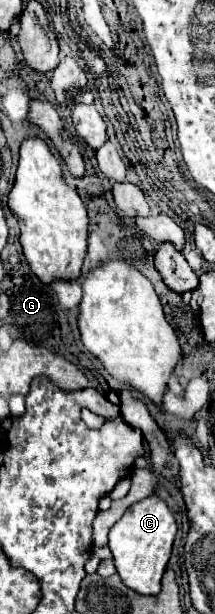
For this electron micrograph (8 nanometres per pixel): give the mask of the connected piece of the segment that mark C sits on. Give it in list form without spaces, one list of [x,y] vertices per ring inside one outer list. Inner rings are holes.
[[[149,496],[141,502],[135,502],[131,508],[127,508],[127,512],[109,532],[109,548],[113,552],[115,570],[127,588],[143,596],[159,594],[161,576],[171,558],[175,534],[177,534],[175,518],[161,498]]]

